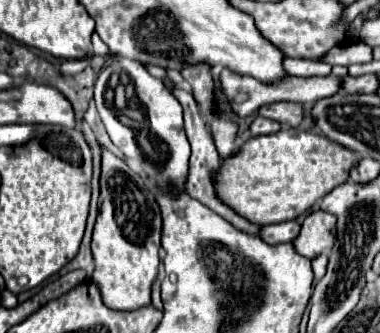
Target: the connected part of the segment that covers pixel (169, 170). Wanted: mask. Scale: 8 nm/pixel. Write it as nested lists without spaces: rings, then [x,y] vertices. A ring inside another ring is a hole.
[[[119,58],[111,66],[103,68],[97,76],[95,82],[95,104],[99,110],[99,116],[107,128],[107,134],[111,142],[127,156],[137,160],[145,174],[159,184],[159,188],[169,188],[175,184],[175,188],[183,188],[183,180],[187,178],[187,164],[189,164],[189,144],[183,132],[183,110],[177,98],[171,94],[171,90],[165,86],[163,80],[153,78],[143,64],[129,60],[129,58]]]

